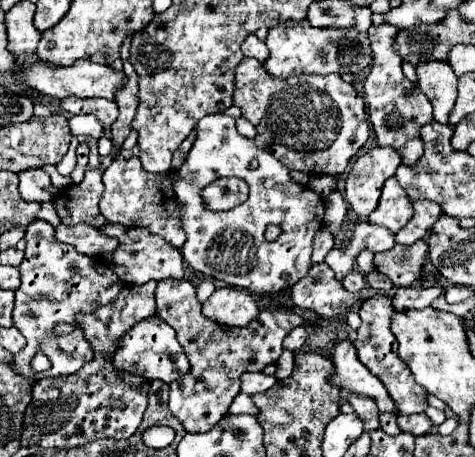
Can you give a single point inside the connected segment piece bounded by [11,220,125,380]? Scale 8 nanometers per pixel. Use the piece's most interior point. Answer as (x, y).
(57, 283)

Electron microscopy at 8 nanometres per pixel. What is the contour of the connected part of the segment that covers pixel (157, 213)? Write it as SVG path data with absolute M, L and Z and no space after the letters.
M117 156L113 164L105 170L103 184L105 184L105 192L99 202L99 208L101 214L107 218L107 222L121 224L127 228L137 228L137 226L147 228L151 234L165 238L177 248L185 244L185 230L181 220L183 206L175 198L171 172L151 174L141 166L141 160L137 156L131 158Z

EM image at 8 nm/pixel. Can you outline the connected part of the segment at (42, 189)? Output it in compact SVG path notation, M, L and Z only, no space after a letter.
M31 168L19 174L19 192L21 198L29 202L51 202L59 190L55 190L49 176L41 168Z

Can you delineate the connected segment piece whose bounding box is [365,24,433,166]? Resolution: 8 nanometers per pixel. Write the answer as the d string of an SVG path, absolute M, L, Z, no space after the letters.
M383 24L379 28L369 28L369 42L373 50L373 68L365 80L365 100L369 108L369 118L373 130L377 134L379 146L389 146L401 154L401 164L411 166L423 154L423 140L421 140L421 126L433 120L433 108L429 98L411 84L401 72L401 58L393 54L393 34L397 34L395 26Z

